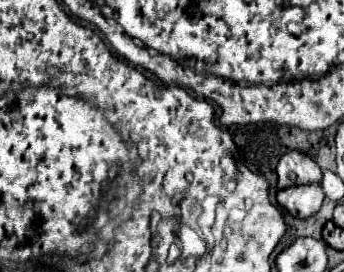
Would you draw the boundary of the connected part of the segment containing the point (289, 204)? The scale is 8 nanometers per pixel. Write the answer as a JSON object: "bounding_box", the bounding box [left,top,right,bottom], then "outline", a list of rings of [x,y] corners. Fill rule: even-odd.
{"bounding_box":[276,184,324,218],"outline":[[[320,184],[292,186],[292,188],[286,188],[286,190],[280,190],[276,200],[292,216],[310,218],[320,210],[320,206],[324,202],[324,192],[322,192]]]}

